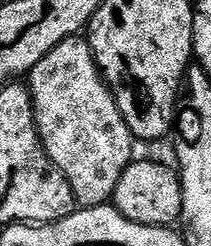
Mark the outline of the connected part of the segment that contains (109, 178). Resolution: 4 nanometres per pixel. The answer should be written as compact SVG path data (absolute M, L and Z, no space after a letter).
M74 35L57 45L29 73L35 128L48 157L66 177L80 208L102 207L115 198L121 173L133 162L133 136L117 109L86 38Z

